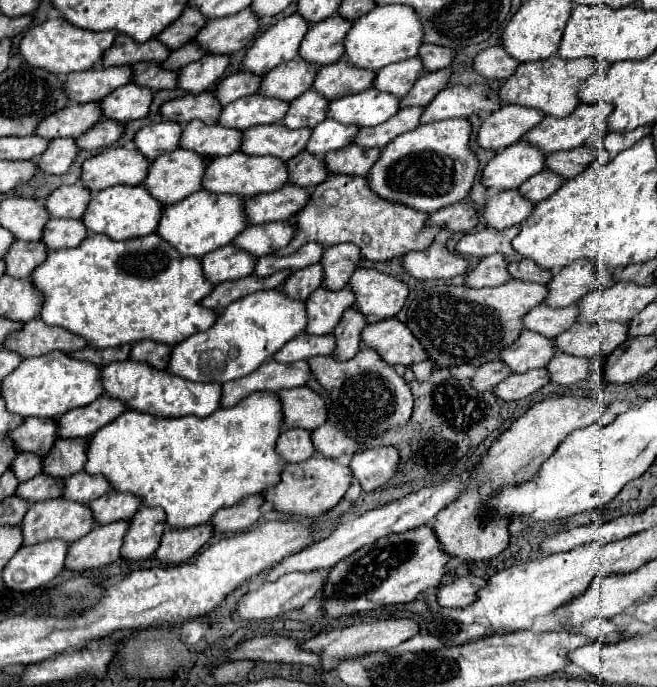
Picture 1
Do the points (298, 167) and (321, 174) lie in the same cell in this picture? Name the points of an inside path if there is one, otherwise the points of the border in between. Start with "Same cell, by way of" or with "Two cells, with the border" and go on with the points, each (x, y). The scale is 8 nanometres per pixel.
Same cell, by way of (307, 162)

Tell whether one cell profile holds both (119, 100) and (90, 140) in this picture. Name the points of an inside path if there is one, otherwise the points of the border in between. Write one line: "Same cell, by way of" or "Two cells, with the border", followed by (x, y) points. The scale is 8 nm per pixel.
Two cells, with the border (102, 119), (112, 120), (114, 123), (124, 125)

